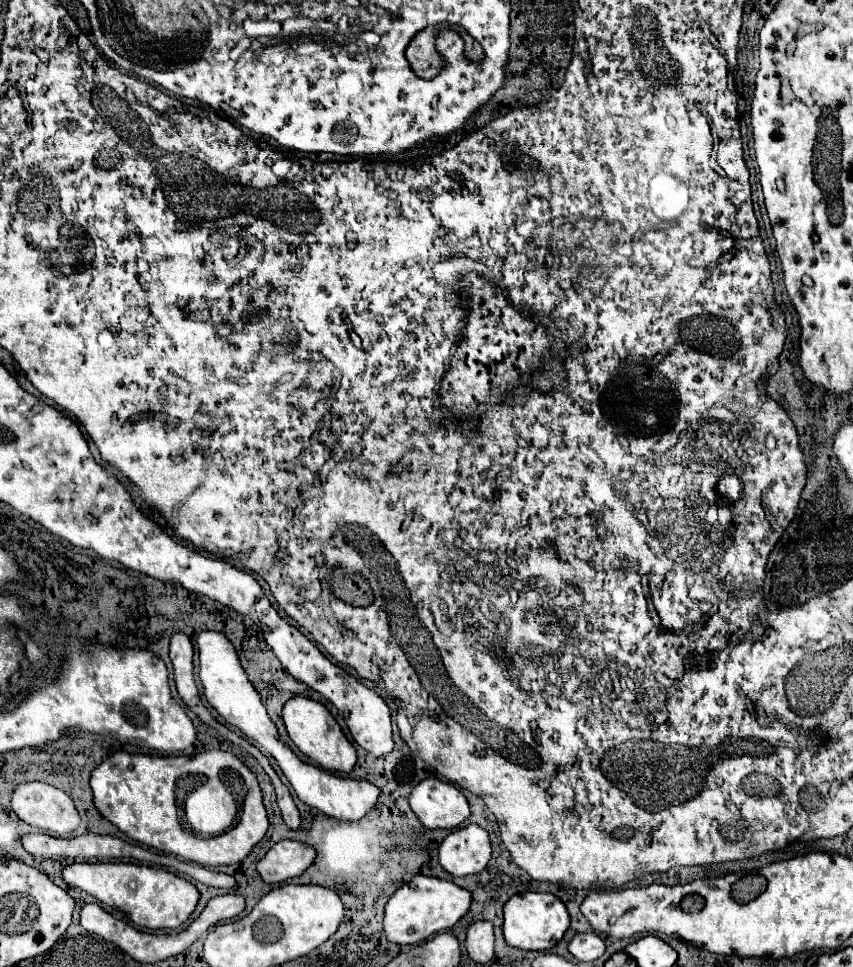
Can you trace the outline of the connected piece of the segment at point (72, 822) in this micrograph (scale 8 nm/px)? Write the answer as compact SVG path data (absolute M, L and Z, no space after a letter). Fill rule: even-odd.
M45 782L19 784L15 788L15 792L13 792L13 800L11 802L13 802L15 814L23 822L27 822L27 824L31 824L35 828L41 828L47 834L61 836L61 838L63 836L71 836L71 832L75 832L77 826L79 826L79 822L81 822L73 798L67 792L63 792L63 790L59 790L59 788L51 786L51 784L45 784Z

